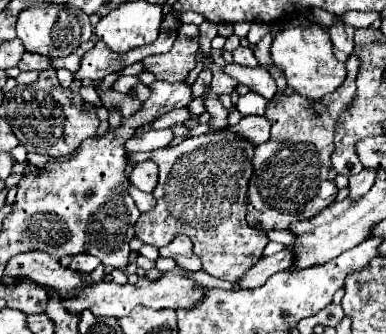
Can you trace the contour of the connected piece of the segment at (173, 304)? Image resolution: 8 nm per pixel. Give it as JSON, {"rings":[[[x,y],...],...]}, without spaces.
{"rings":[[[176,267],[174,271],[164,273],[164,277],[150,281],[146,277],[140,277],[136,285],[116,285],[112,281],[100,281],[100,283],[86,283],[76,291],[74,297],[64,299],[64,307],[72,315],[82,315],[84,309],[90,309],[94,317],[126,317],[136,305],[144,305],[150,309],[188,309],[196,305],[202,297],[202,289],[196,289],[192,279],[186,277],[186,269]]]}

